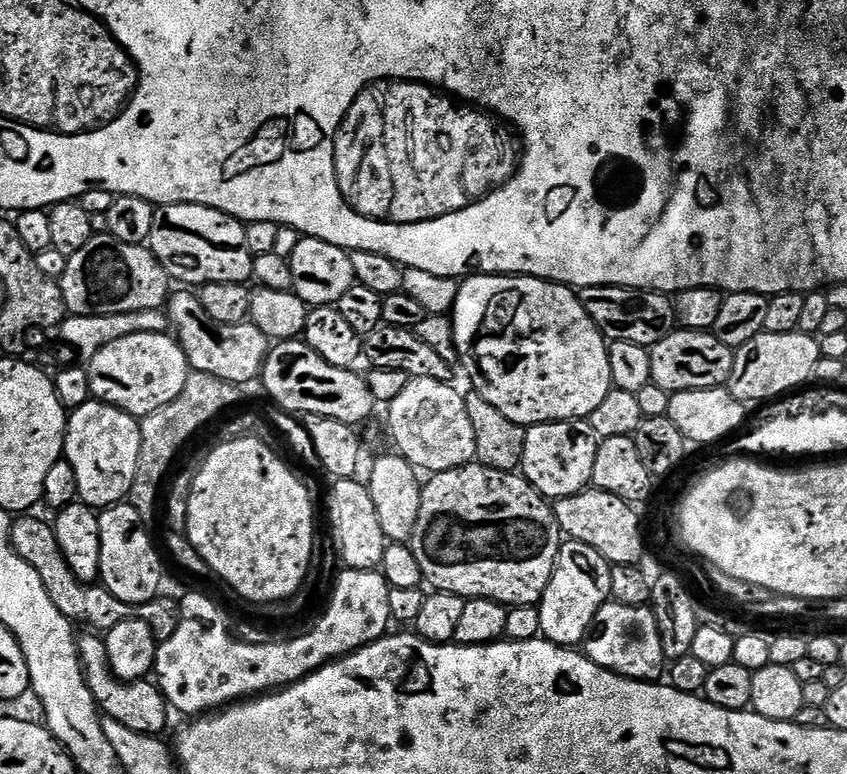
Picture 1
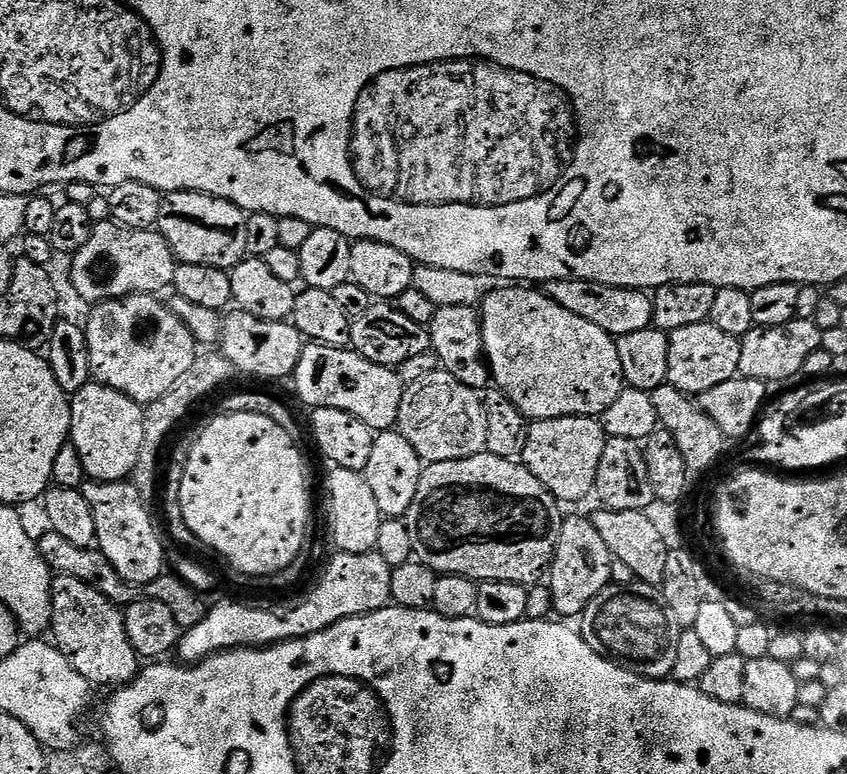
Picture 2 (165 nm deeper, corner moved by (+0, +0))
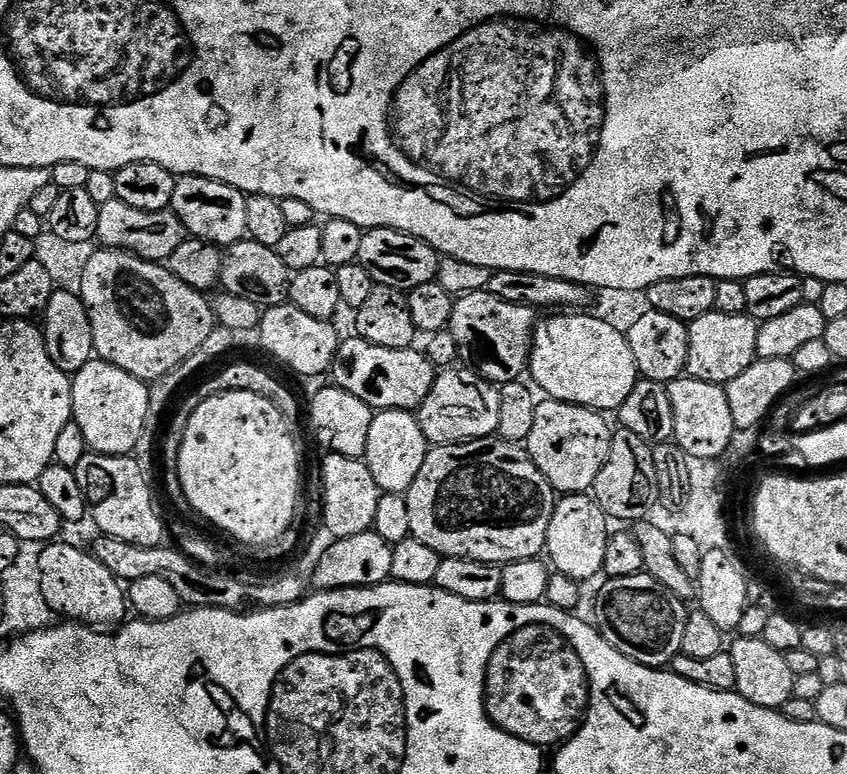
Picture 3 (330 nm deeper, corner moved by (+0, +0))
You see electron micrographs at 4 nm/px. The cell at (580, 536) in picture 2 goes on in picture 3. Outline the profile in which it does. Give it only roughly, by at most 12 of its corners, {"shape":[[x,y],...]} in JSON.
{"shape":[[588,494],[557,499],[547,559],[587,582],[603,573],[608,515]]}

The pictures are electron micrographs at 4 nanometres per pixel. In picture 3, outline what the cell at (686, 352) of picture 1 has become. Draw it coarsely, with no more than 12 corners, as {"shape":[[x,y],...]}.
{"shape":[[714,311],[688,324],[687,375],[725,386],[758,359],[759,323]]}

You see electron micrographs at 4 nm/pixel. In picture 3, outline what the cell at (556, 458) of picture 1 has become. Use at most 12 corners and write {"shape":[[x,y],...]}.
{"shape":[[544,398],[528,456],[558,494],[584,494],[610,454],[603,415]]}

